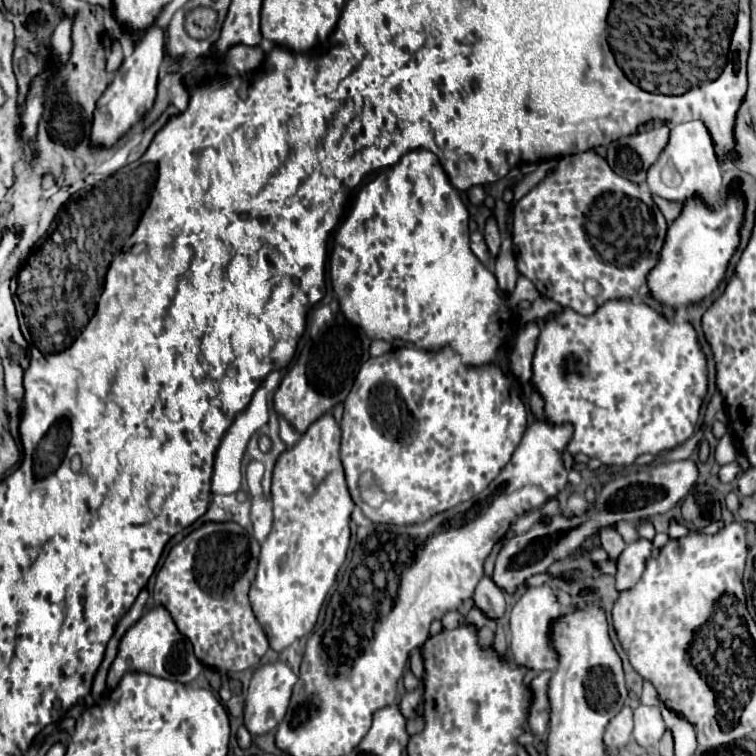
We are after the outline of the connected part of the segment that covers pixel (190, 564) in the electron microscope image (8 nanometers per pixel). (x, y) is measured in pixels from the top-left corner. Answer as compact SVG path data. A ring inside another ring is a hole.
M204 523L170 549L156 575L154 601L168 609L178 631L192 641L196 657L216 671L256 667L270 649L248 601L258 555L260 543L238 523Z

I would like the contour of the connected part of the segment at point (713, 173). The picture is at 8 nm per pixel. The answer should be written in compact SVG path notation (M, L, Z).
M688 121L672 127L668 145L658 161L648 169L648 187L654 195L670 201L682 203L692 195L700 195L708 205L716 205L722 187L722 169L712 135L708 135L708 127L704 127L702 121Z

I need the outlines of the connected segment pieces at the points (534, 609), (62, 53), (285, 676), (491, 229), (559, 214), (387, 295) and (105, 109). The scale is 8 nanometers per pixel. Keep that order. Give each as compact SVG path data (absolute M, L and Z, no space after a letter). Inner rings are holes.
M538 585L538 587L528 587L524 591L524 595L516 601L512 613L510 613L510 633L512 633L512 643L510 643L510 651L512 651L512 659L520 665L526 665L528 669L536 669L536 671L556 671L558 667L558 655L556 649L552 645L552 623L556 623L558 619L562 619L566 615L566 611L562 609L554 585Z
M64 17L52 35L52 49L62 61L66 61L70 53L70 29L72 29L72 17Z
M284 661L266 663L254 671L246 695L246 709L244 709L244 725L252 735L264 735L280 723L280 719L286 715L286 709L290 705L292 687L296 685L296 681L298 677Z
M488 219L486 229L484 229L484 239L486 239L486 245L488 245L488 249L490 249L490 255L496 257L498 251L500 251L500 241L502 241L502 237L500 237L500 231L498 231L498 225L496 225L494 219Z
M586 151L562 157L558 167L514 205L512 247L518 271L536 285L542 297L548 297L562 307L570 307L580 315L592 315L610 299L630 299L646 283L648 273L658 263L666 229L668 223L652 201L650 191L642 191L640 185L616 175L598 153ZM586 279L596 279L602 285L598 297L590 297L584 291Z
M414 149L406 155L402 155L402 159L380 171L380 175L370 181L368 185L364 185L358 193L358 199L356 199L356 205L352 207L348 219L340 225L338 233L336 233L336 247L330 255L330 279L332 279L332 289L338 297L338 303L340 303L340 309L344 313L344 317L358 325L370 339L384 339L384 341L394 341L394 339L404 339L404 341L412 341L416 347L420 349L430 349L430 351L436 351L444 345L452 345L456 347L458 355L468 363L468 365L486 365L486 363L492 363L496 359L496 353L498 353L498 347L508 341L512 335L514 335L514 327L512 327L512 315L510 311L506 309L506 297L500 295L500 289L498 289L498 283L496 283L496 277L494 273L490 273L478 259L476 255L472 253L470 249L470 231L468 231L468 221L470 221L470 215L468 215L468 209L466 205L462 203L460 199L460 193L456 187L452 187L446 171L442 169L438 157L432 153L432 151L426 151L426 149Z
M154 23L144 37L136 43L134 53L124 59L120 69L114 75L114 81L106 89L106 93L98 99L96 111L94 111L94 125L92 125L92 143L98 145L114 145L120 135L124 135L134 123L142 119L142 115L154 105L156 97L156 81L158 81L158 71L164 61L164 37L166 31Z

